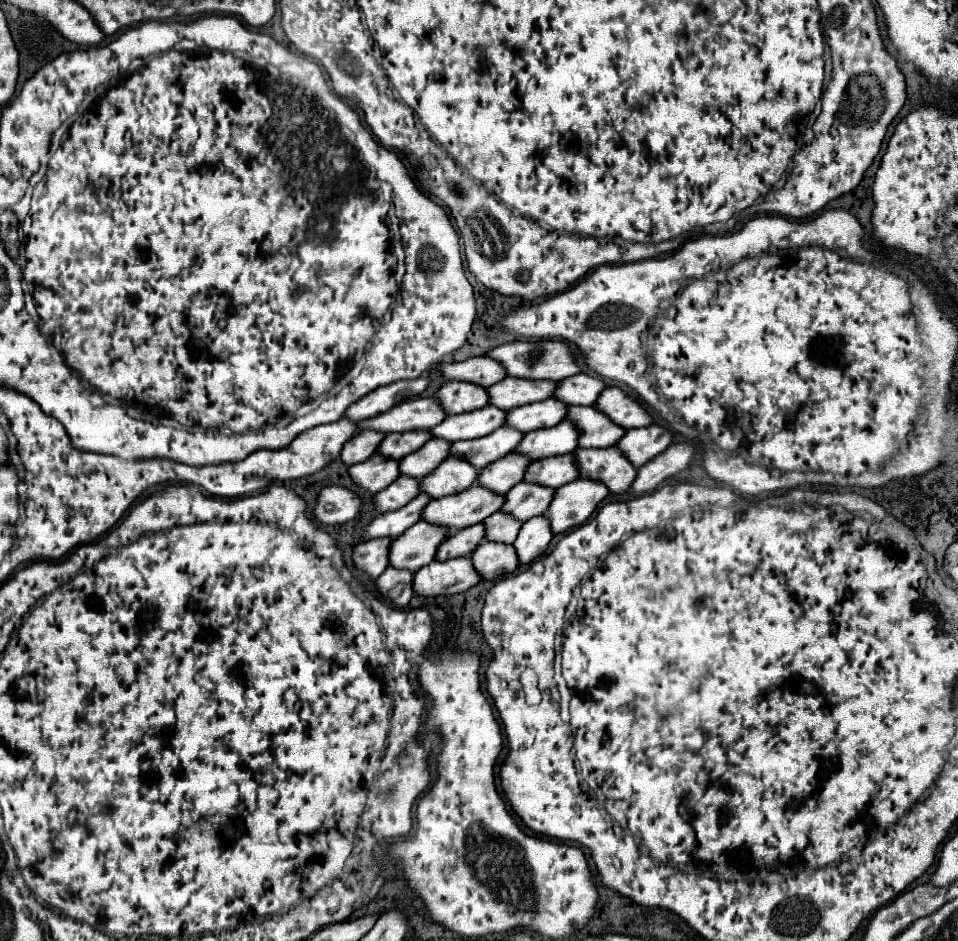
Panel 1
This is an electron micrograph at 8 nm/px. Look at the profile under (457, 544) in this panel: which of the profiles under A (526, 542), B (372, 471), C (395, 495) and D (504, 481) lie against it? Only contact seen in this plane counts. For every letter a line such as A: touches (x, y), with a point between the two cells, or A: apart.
A: apart
B: apart
C: apart
D: apart

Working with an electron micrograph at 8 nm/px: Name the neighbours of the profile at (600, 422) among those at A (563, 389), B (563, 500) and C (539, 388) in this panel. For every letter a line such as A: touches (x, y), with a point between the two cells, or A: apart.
A: touches (581, 405)
B: apart
C: apart

